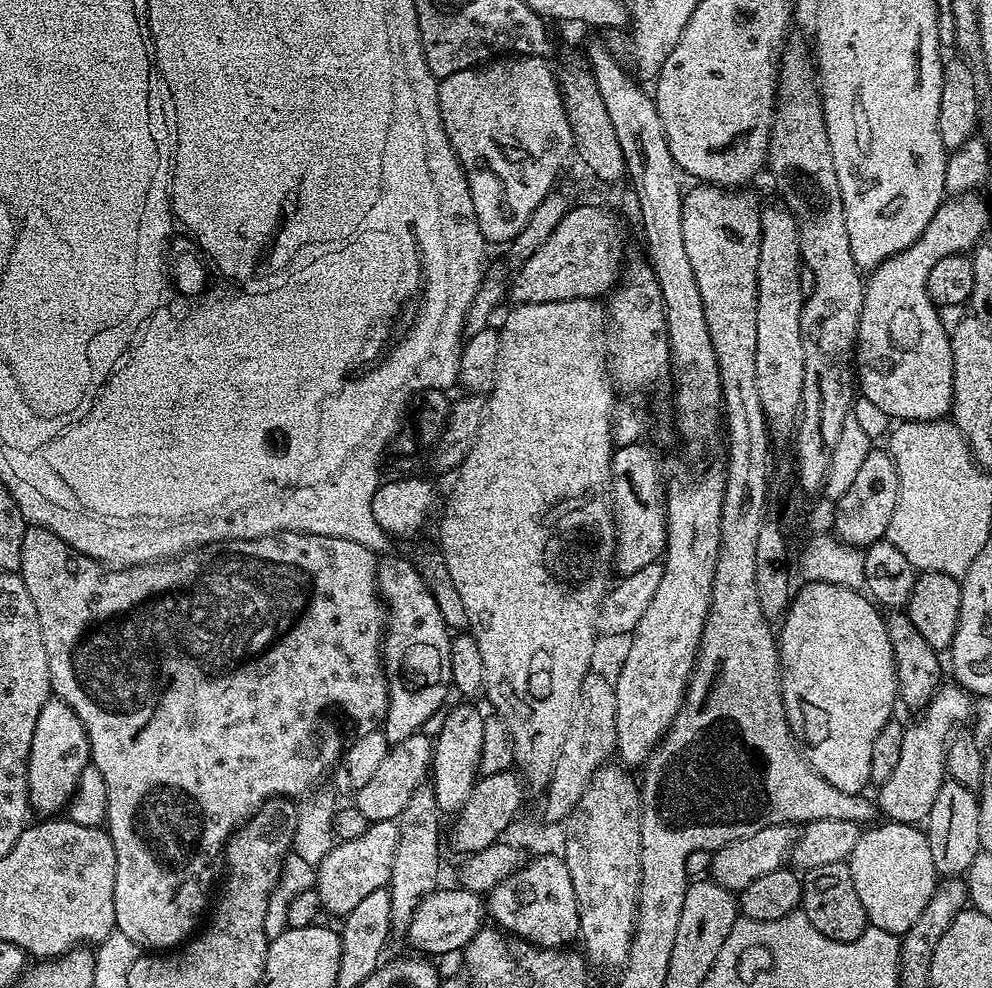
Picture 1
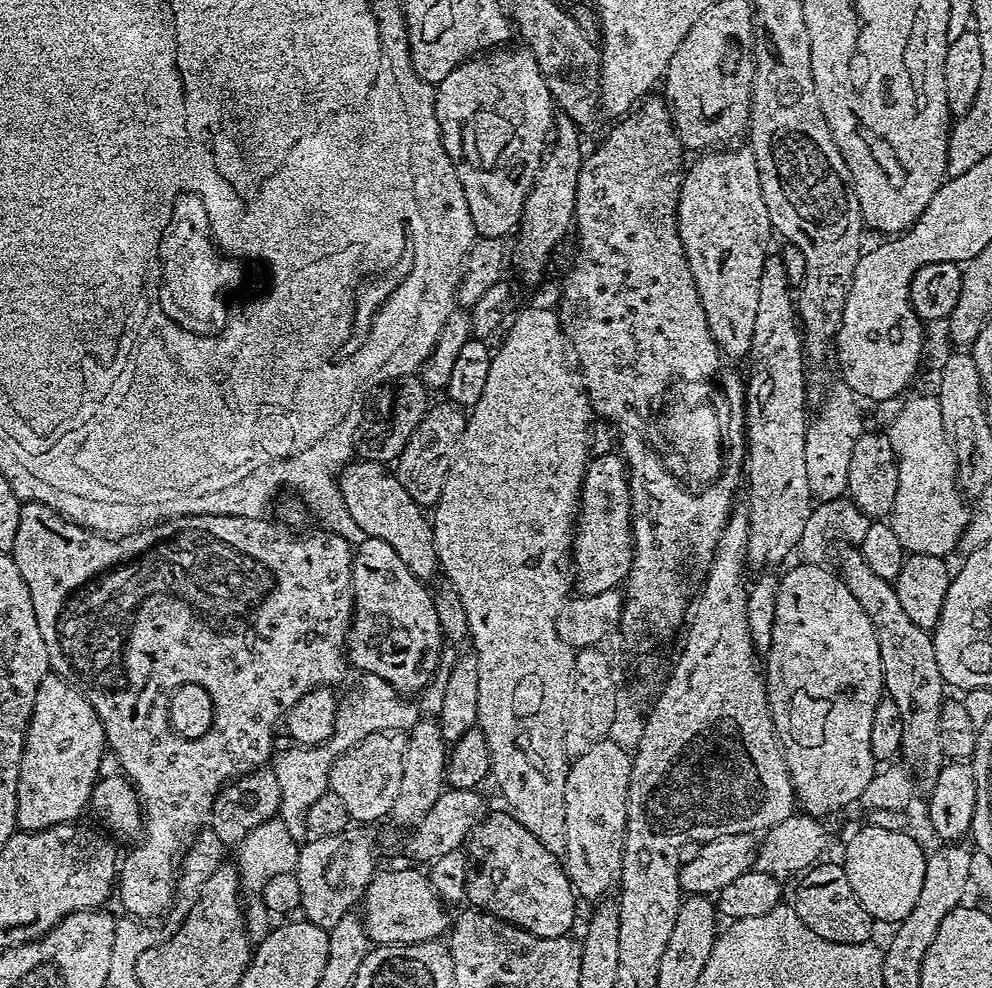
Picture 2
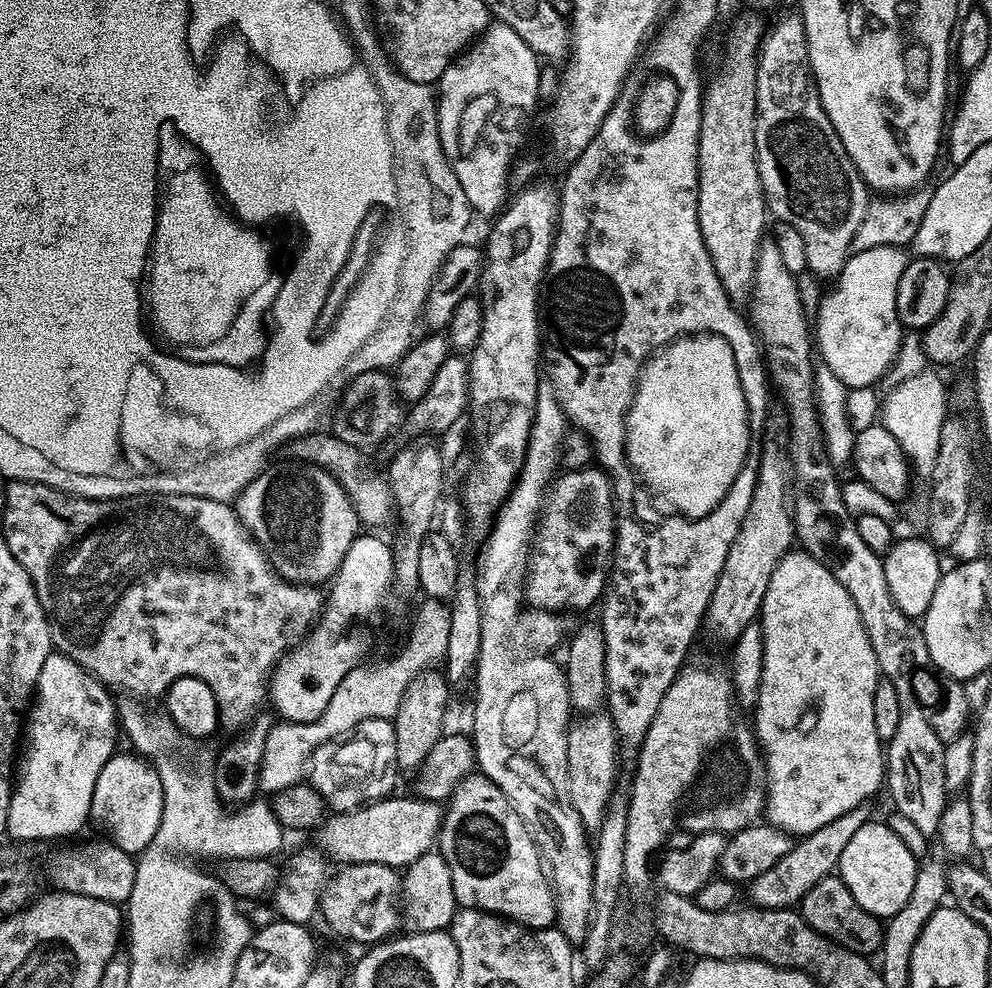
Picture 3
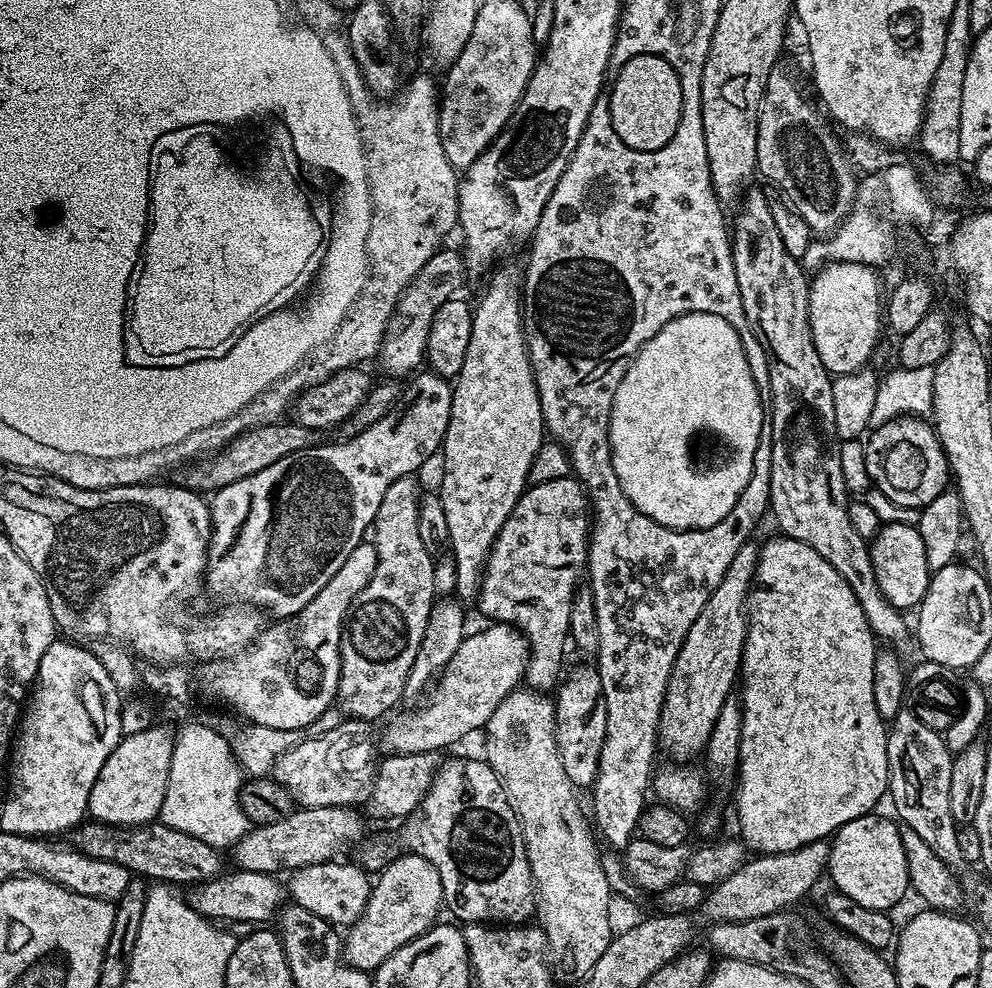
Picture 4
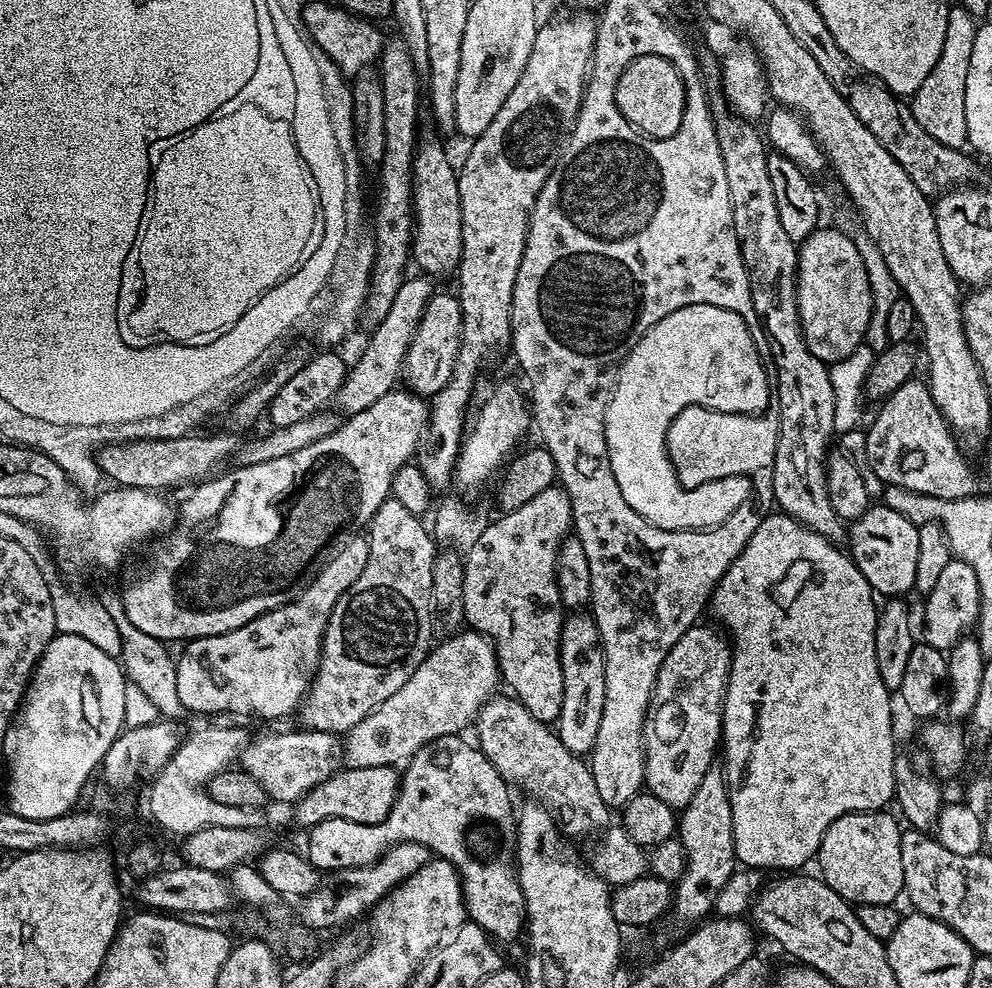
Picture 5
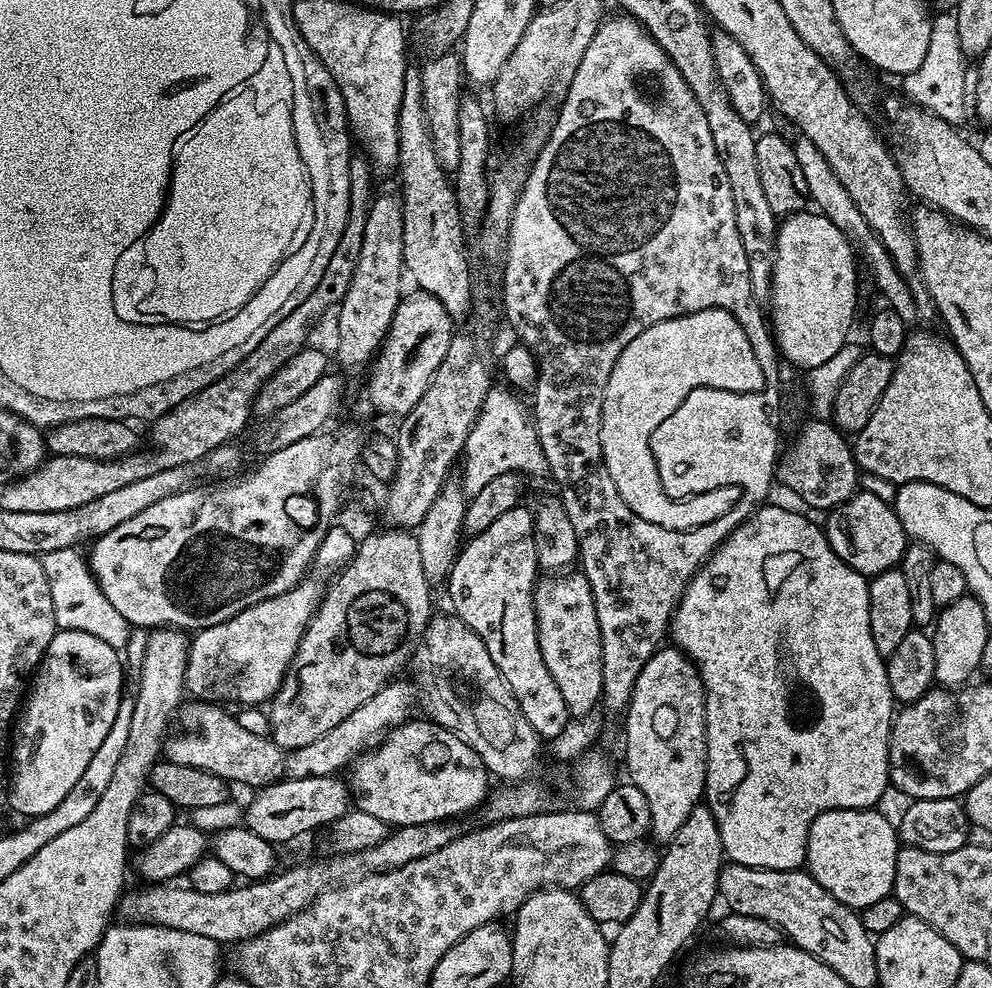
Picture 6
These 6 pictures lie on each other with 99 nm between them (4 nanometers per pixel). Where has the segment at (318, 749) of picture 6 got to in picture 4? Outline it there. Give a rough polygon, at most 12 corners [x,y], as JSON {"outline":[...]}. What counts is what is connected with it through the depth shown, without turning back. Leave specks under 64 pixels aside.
{"outline":[[512,624],[465,635],[428,704],[380,736],[437,752],[487,727],[521,683]]}

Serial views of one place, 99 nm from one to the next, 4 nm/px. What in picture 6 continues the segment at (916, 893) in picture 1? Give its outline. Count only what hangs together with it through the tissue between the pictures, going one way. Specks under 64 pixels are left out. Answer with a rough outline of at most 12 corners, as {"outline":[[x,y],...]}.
{"outline":[[876,808],[826,810],[806,870],[859,910],[893,895],[897,825]]}

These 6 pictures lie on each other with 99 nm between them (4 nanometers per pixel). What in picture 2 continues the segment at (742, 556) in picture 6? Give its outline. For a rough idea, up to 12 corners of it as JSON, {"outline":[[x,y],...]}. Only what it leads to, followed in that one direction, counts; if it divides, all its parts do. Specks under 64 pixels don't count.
{"outline":[[835,571],[780,576],[768,705],[799,807],[855,805],[885,695]]}

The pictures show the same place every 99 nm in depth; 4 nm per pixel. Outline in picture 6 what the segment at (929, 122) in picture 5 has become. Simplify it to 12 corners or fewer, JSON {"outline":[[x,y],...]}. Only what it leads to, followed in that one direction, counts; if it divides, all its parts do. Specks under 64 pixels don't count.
{"outline":[[933,19],[903,95],[963,125],[970,88],[955,19]]}

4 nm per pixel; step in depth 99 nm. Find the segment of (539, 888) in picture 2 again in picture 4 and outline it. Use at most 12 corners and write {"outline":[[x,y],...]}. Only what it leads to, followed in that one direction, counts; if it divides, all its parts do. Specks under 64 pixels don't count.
{"outline":[[445,759],[403,821],[457,921],[537,901],[520,817],[487,759]]}

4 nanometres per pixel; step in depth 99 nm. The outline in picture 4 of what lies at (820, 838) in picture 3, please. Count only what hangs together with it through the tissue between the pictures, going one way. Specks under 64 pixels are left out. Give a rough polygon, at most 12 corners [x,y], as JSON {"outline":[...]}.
{"outline":[[831,845],[747,859],[698,909],[709,925],[772,916],[823,877]]}

